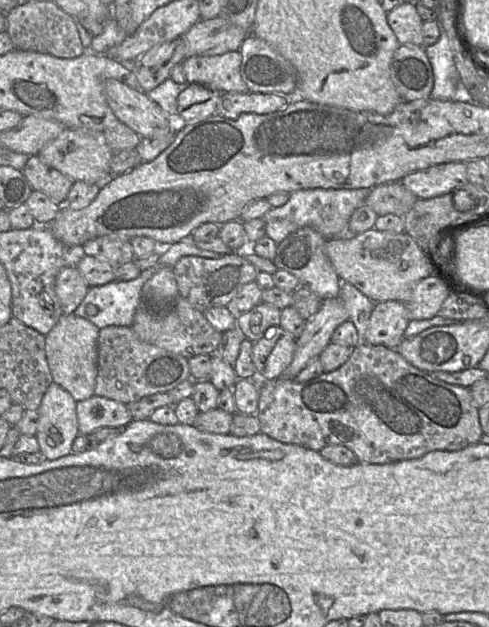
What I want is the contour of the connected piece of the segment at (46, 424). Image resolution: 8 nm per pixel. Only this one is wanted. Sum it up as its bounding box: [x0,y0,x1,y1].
[36,382,79,460]

